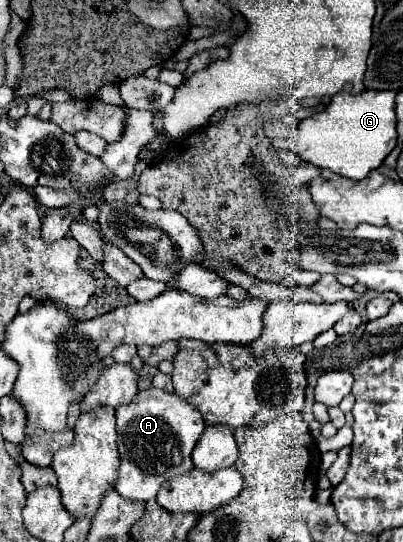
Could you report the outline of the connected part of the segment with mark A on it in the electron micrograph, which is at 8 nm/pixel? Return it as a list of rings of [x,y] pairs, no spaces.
[[[151,386],[135,394],[129,404],[117,408],[117,444],[119,444],[119,476],[115,490],[131,500],[151,500],[163,482],[193,468],[191,450],[197,444],[205,420],[201,412],[175,392],[161,392]]]

